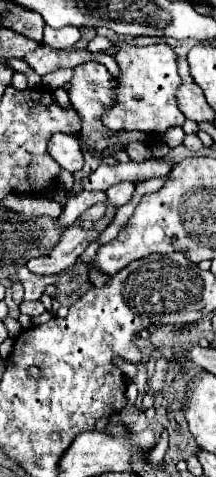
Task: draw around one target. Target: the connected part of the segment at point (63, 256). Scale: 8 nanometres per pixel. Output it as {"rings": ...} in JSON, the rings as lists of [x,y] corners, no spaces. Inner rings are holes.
{"rings":[[[77,220],[73,226],[67,226],[63,232],[59,244],[49,252],[45,258],[33,258],[27,262],[27,268],[33,274],[57,274],[67,266],[73,266],[81,252],[89,246],[89,242],[97,240],[101,232],[97,230],[85,230],[81,228],[81,220]]]}

